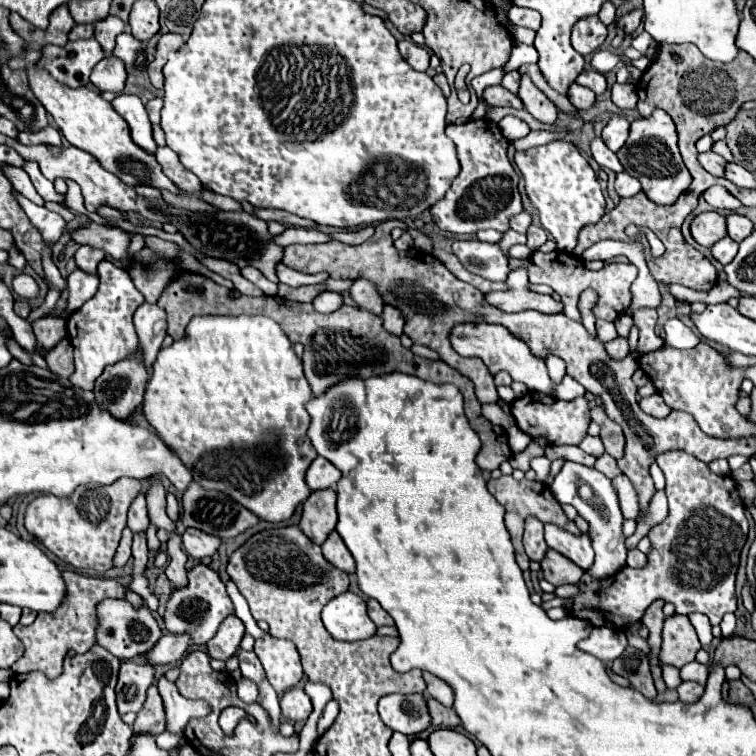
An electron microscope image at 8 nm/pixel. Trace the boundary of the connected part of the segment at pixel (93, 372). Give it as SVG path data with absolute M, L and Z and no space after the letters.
M111 260L99 262L99 288L77 312L67 318L67 336L75 348L75 372L69 378L73 386L91 390L107 364L125 360L139 352L137 334L133 328L133 312L143 304L141 292L135 288L129 272L115 266Z

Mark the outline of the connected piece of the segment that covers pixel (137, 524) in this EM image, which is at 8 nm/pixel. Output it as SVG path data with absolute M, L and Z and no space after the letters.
M139 492L139 496L135 496L131 508L129 508L129 516L127 516L127 526L133 532L143 532L149 526L149 516L147 516L147 506L145 506L145 496L143 492Z

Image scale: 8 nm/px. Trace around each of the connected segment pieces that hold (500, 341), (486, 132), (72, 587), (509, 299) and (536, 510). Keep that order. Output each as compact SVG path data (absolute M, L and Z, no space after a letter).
M457 324L451 330L451 344L453 344L455 352L461 356L479 356L487 364L491 374L497 374L499 370L507 370L515 382L523 382L533 392L547 394L551 398L573 394L571 376L565 376L561 382L553 382L549 378L547 370L543 370L545 362L531 356L531 350L527 350L527 344L523 344L523 340L519 340L511 332L507 332L501 324Z
M469 120L465 124L449 124L447 136L455 142L461 172L453 180L449 192L433 208L433 222L453 234L475 234L479 230L493 228L497 232L509 230L511 216L517 216L521 208L521 196L517 190L517 174L507 158L509 142L503 138L499 126L491 120Z
M63 572L63 580L67 584L67 596L63 598L63 604L55 612L39 612L35 622L29 626L17 624L15 636L23 642L25 652L23 656L13 664L15 674L27 674L27 672L43 672L47 678L57 678L61 674L63 658L67 650L75 652L87 652L95 644L95 628L97 628L97 614L95 606L97 602L105 598L123 598L123 586L117 580L107 578L87 578L77 572Z
M513 270L509 272L507 280L507 290L505 292L489 292L485 294L485 300L493 304L495 308L503 312L521 312L521 310L539 310L545 314L561 312L563 306L561 302L553 300L551 296L531 292L527 288L529 284L528 273L525 270Z
M501 476L499 480L489 480L487 482L487 488L489 488L489 492L497 498L497 502L499 504L503 504L505 506L505 526L507 526L507 530L509 530L509 534L511 534L511 540L513 540L513 546L515 546L515 556L517 556L517 564L521 566L521 570L529 570L529 558L527 558L527 554L525 554L525 548L523 548L523 520L527 518L527 516L537 516L541 522L553 522L553 524L557 524L557 526L561 526L561 528L565 528L565 530L569 530L569 532L577 532L579 534L579 528L575 526L575 522L571 522L567 516L565 516L565 512L561 510L561 504L551 496L551 490L543 484L543 488L539 490L539 488L535 488L533 486L533 490L529 488L529 486L525 486L523 482L517 482L513 476Z

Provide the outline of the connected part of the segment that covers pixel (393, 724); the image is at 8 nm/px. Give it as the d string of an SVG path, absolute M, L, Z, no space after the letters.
M387 694L379 700L381 720L395 732L417 736L429 726L425 694Z

